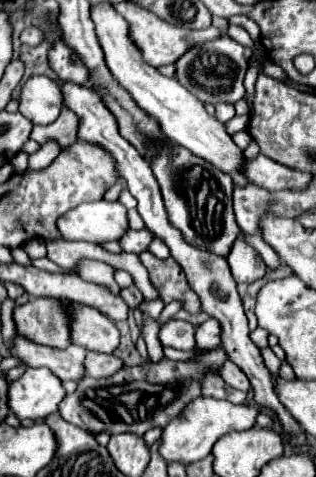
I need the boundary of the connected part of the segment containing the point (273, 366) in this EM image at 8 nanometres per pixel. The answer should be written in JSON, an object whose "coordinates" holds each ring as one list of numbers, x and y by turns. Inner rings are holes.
{"coordinates":[[266,348,266,350,262,350,262,358,264,358,264,364,268,366,268,370,274,374,274,376,278,376,278,370,280,370,280,366,282,366,282,362,276,358,276,354,270,350,270,348]]}

